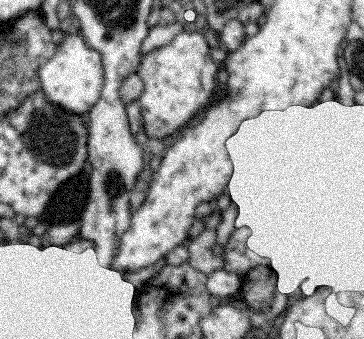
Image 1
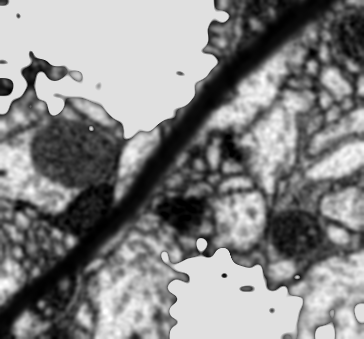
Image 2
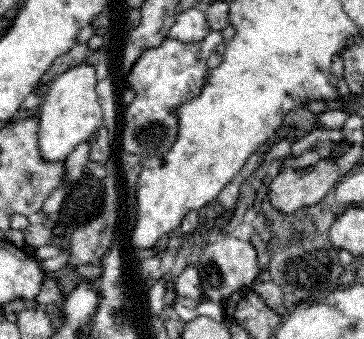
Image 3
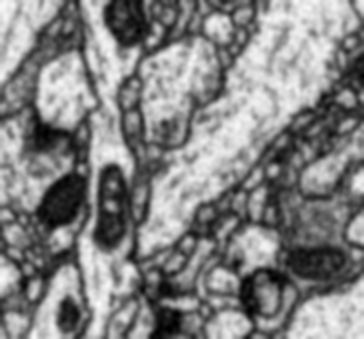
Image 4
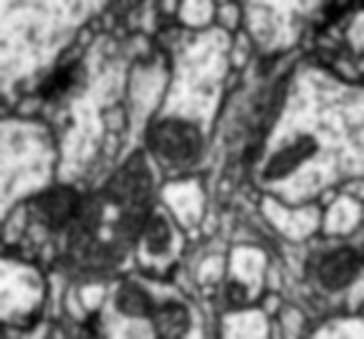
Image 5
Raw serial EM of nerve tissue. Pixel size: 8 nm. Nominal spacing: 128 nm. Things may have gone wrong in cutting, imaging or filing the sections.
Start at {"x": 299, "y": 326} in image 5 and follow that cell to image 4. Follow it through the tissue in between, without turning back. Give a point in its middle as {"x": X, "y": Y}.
{"x": 262, "y": 292}

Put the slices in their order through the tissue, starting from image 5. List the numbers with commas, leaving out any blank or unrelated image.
5, 3, 4, 1, 2

